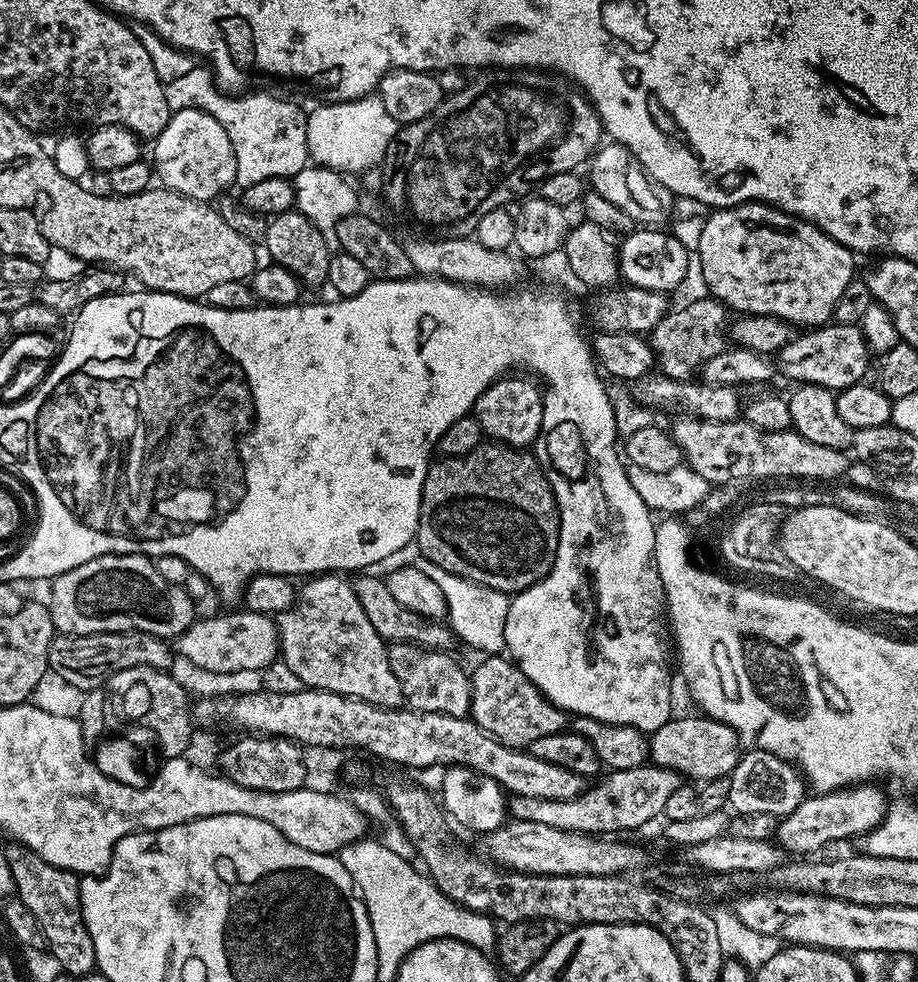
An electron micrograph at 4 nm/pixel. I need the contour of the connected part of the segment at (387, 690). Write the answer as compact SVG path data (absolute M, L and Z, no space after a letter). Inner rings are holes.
M316 574L305 579L295 593L292 607L275 617L276 629L280 635L280 656L282 664L289 668L305 689L332 691L334 694L349 696L351 700L370 702L383 708L402 708L406 701L402 694L402 685L398 682L394 670L390 670L388 644L374 630L358 594L354 594L352 580L340 574Z

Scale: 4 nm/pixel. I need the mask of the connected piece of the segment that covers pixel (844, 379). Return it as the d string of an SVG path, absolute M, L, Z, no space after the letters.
M829 322L818 328L804 330L793 335L792 340L786 342L786 346L782 346L782 350L778 353L778 372L781 377L784 375L786 379L793 380L791 382L793 385L813 384L837 393L841 392L843 388L861 383L867 377L864 375L868 372L868 359L870 359L868 343L859 327L842 326L835 322Z

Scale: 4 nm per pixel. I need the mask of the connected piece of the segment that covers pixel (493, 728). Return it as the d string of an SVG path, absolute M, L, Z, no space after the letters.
M488 654L476 669L471 669L472 711L470 718L483 732L488 732L498 742L511 748L531 749L538 738L546 734L563 732L566 714L541 694L538 686L522 674L520 665L504 654Z

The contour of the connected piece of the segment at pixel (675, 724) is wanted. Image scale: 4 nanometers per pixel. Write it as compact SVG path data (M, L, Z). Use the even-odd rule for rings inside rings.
M703 714L695 715L677 715L675 718L668 720L666 726L658 726L658 730L651 733L648 739L649 761L662 766L666 770L674 770L680 777L687 778L692 782L703 782L713 780L714 778L722 778L723 776L731 776L734 766L738 766L742 755L740 735L726 722L718 722L717 720L713 720L711 716Z

